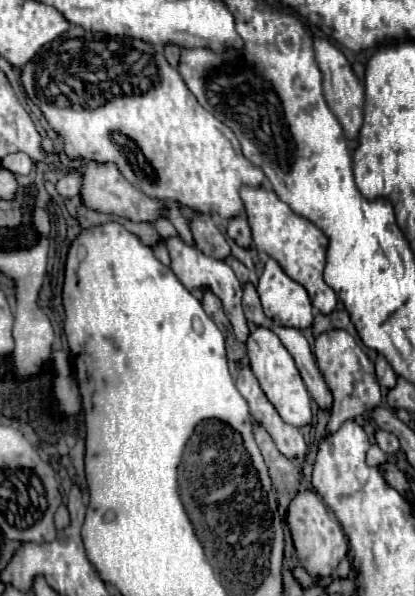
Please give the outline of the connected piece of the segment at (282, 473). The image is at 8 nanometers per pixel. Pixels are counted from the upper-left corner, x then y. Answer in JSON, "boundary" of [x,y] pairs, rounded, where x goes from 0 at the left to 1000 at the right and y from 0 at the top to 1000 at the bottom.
{"boundary":[[[610,711],[614,742],[639,768],[639,779],[648,785],[648,799],[658,805],[658,822],[667,826],[667,839],[682,852],[696,849],[696,842],[720,826],[720,782],[706,779],[696,768],[687,768],[658,745],[653,732],[629,711]]]}

